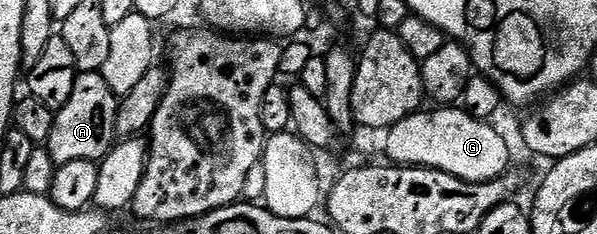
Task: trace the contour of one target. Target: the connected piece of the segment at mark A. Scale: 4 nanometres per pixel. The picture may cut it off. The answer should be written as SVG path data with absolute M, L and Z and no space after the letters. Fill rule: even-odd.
M82 72L74 82L74 94L70 94L70 102L62 106L56 113L54 130L50 130L47 150L59 166L66 162L90 160L100 162L111 151L116 134L116 109L118 98L106 86L100 72Z

